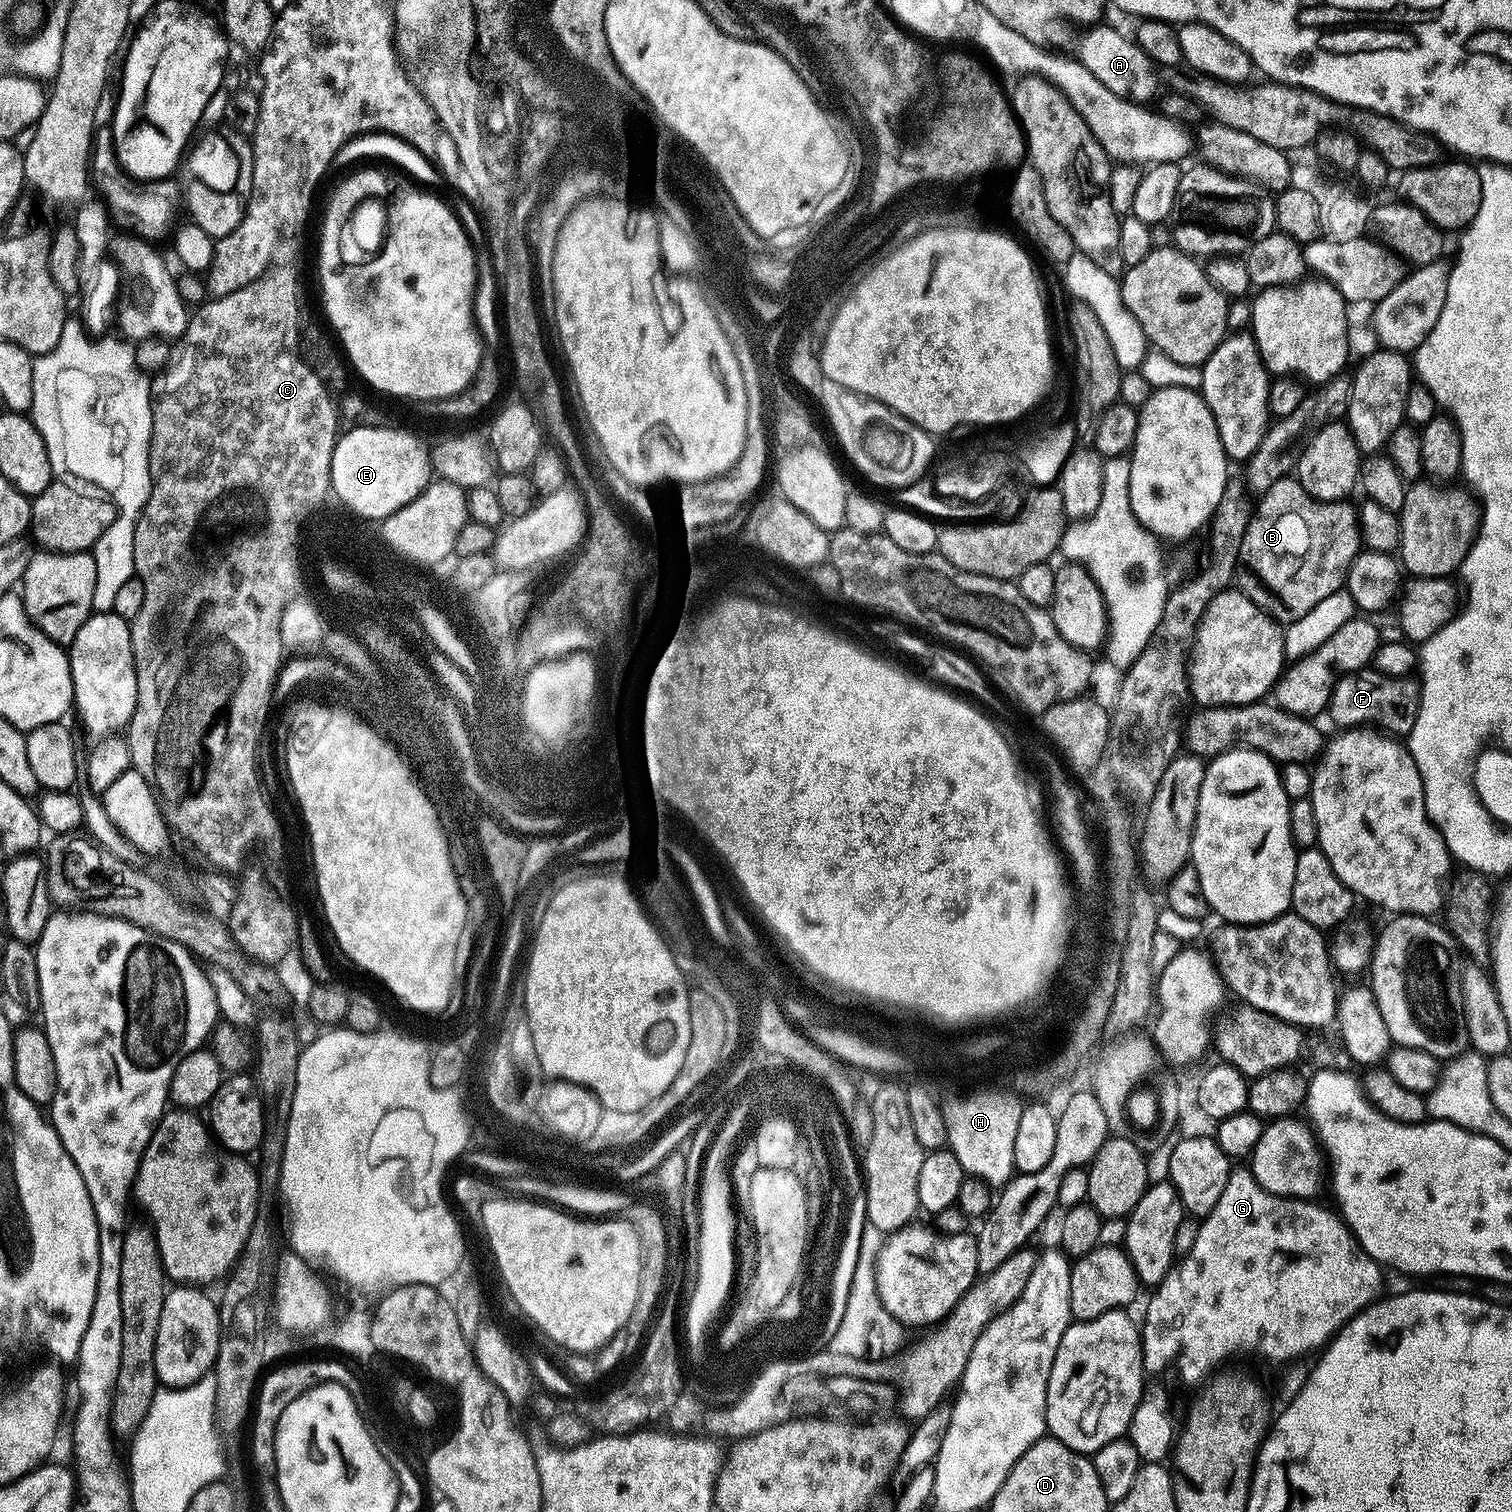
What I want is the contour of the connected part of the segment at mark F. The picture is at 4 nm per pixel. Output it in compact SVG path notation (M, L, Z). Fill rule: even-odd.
M1361 670L1349 672L1336 681L1326 712L1332 715L1334 723L1340 724L1336 726L1341 729L1375 726L1393 737L1404 738L1410 730L1414 730L1419 698L1419 679L1411 675L1386 676L1375 670Z

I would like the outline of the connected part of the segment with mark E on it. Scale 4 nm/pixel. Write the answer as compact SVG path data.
M403 427L376 428L373 431L347 429L337 440L332 455L332 482L330 485L334 496L337 496L343 507L352 504L364 515L382 516L386 512L402 510L422 489L428 487L434 473L429 460L429 449L412 432L403 432Z

